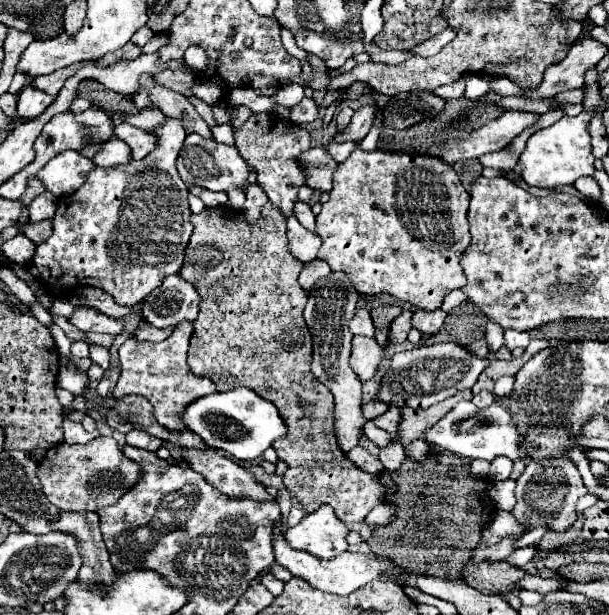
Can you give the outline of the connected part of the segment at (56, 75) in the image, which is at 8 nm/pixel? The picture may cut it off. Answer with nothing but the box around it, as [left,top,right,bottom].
[31,64,81,96]

